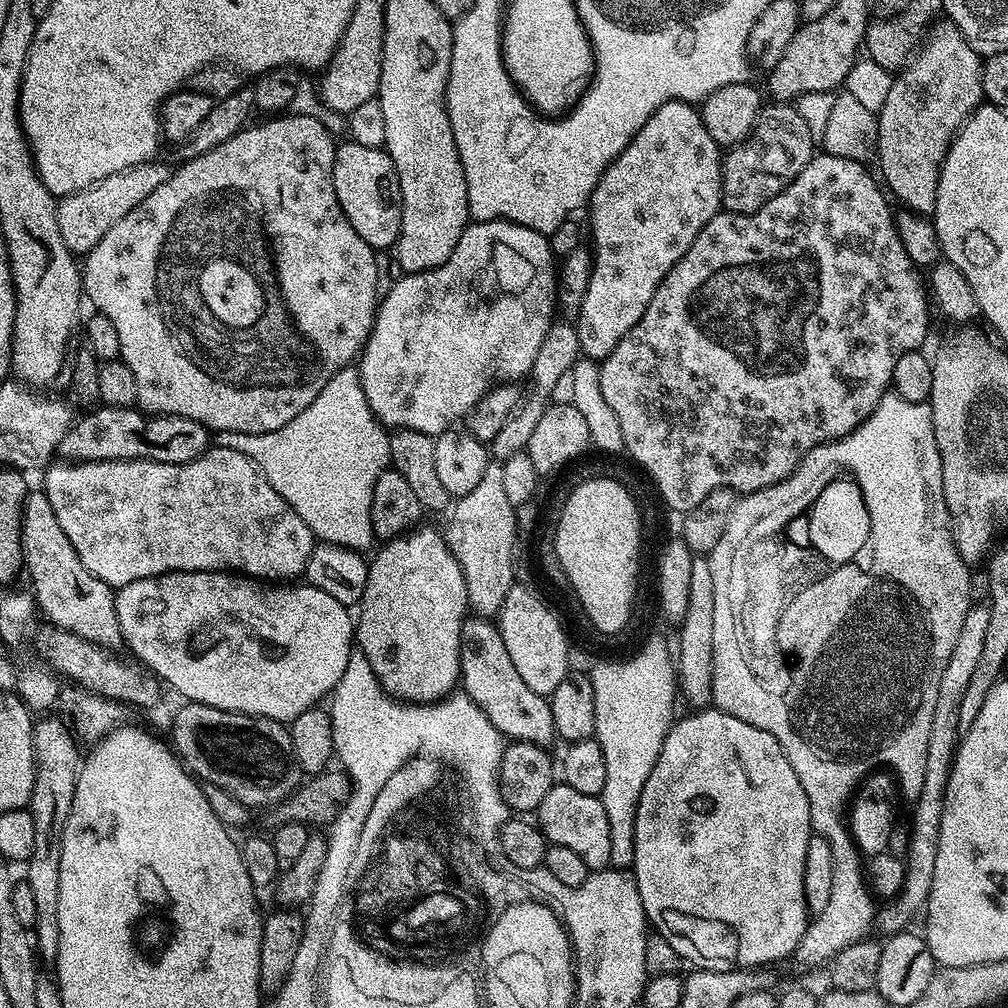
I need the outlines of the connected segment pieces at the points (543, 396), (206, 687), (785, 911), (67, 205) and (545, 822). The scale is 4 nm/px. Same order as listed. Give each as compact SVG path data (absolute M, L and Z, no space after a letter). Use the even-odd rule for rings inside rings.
M564 322L568 324L553 323L552 329L546 334L541 348L538 350L538 358L534 358L534 366L530 373L530 381L532 380L532 393L523 397L522 403L516 412L506 422L506 426L502 426L502 430L498 430L498 434L494 434L494 438L490 441L490 452L497 461L503 462L514 458L514 454L525 451L530 437L534 435L534 430L538 426L538 421L542 419L542 414L548 408L552 398L552 391L558 382L558 378L562 378L562 374L571 372L572 367L576 365L576 361L581 359L582 353L580 343L578 342L578 334L576 333L576 325L572 322Z
M167 572L161 576L142 578L138 582L130 582L126 586L115 589L116 617L120 627L123 643L133 657L144 667L160 677L176 692L181 692L185 701L193 704L205 704L231 712L245 712L248 716L265 716L271 720L291 722L308 708L317 707L320 699L327 697L342 678L342 670L346 670L346 662L354 651L354 616L338 598L330 598L326 590L318 590L313 584L301 582L291 586L277 586L272 582L257 580L250 576L242 576L231 572Z
M715 706L693 711L692 716L684 716L675 721L668 733L664 735L662 750L658 754L658 762L654 762L654 770L650 770L650 778L646 778L646 786L642 786L640 801L635 804L636 825L632 828L632 865L631 871L636 877L638 894L642 898L644 914L648 923L674 950L678 950L681 961L688 960L697 969L709 968L715 972L731 972L733 968L759 969L761 966L772 966L775 960L791 957L810 923L810 913L806 906L806 850L810 846L810 838L814 835L810 822L810 802L806 802L806 790L802 790L802 782L798 782L798 774L794 774L794 766L786 762L786 754L782 746L766 730L758 730L758 726L750 726L750 722L742 722L742 718L734 718L734 714L718 711Z
M155 159L146 160L126 170L118 170L118 174L110 174L81 192L59 197L56 206L58 230L68 249L74 254L87 254L94 250L94 246L102 242L106 230L110 230L118 218L126 218L126 214L130 214L130 210L134 210L142 198L150 198L150 194L154 194L154 190L158 190L158 186L162 186L162 182L166 182L170 175L170 168L156 163Z
M556 782L546 798L542 798L534 816L549 844L570 846L570 850L574 850L574 854L580 855L582 862L586 862L589 870L604 870L612 860L612 824L608 821L608 812L599 796L581 794L568 784Z

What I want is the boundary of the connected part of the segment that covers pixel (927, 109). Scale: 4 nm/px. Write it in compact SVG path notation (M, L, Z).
M936 22L931 25L926 39L921 43L912 59L893 79L890 94L885 105L875 117L876 152L880 155L880 172L883 183L893 197L901 200L903 207L910 212L932 214L936 210L938 198L938 178L940 168L948 153L948 147L977 108L984 100L984 81L982 79L982 58L970 46L968 39L951 22Z

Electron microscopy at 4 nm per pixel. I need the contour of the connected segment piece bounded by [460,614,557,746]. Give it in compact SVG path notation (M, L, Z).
M472 614L460 627L460 678L462 690L483 710L504 738L541 746L551 745L551 740L557 739L549 697L539 696L522 682L522 674L514 670L514 661L506 650L506 642L502 642L499 627L491 619Z

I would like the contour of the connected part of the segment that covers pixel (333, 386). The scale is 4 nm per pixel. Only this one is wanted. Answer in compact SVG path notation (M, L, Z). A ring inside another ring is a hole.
M349 366L334 374L322 386L322 394L298 418L290 418L282 430L266 434L222 432L218 444L221 448L238 450L238 454L246 454L246 458L256 463L266 482L310 526L317 541L365 550L374 544L370 522L374 482L378 482L392 458L388 437L384 425L366 402L359 371Z

